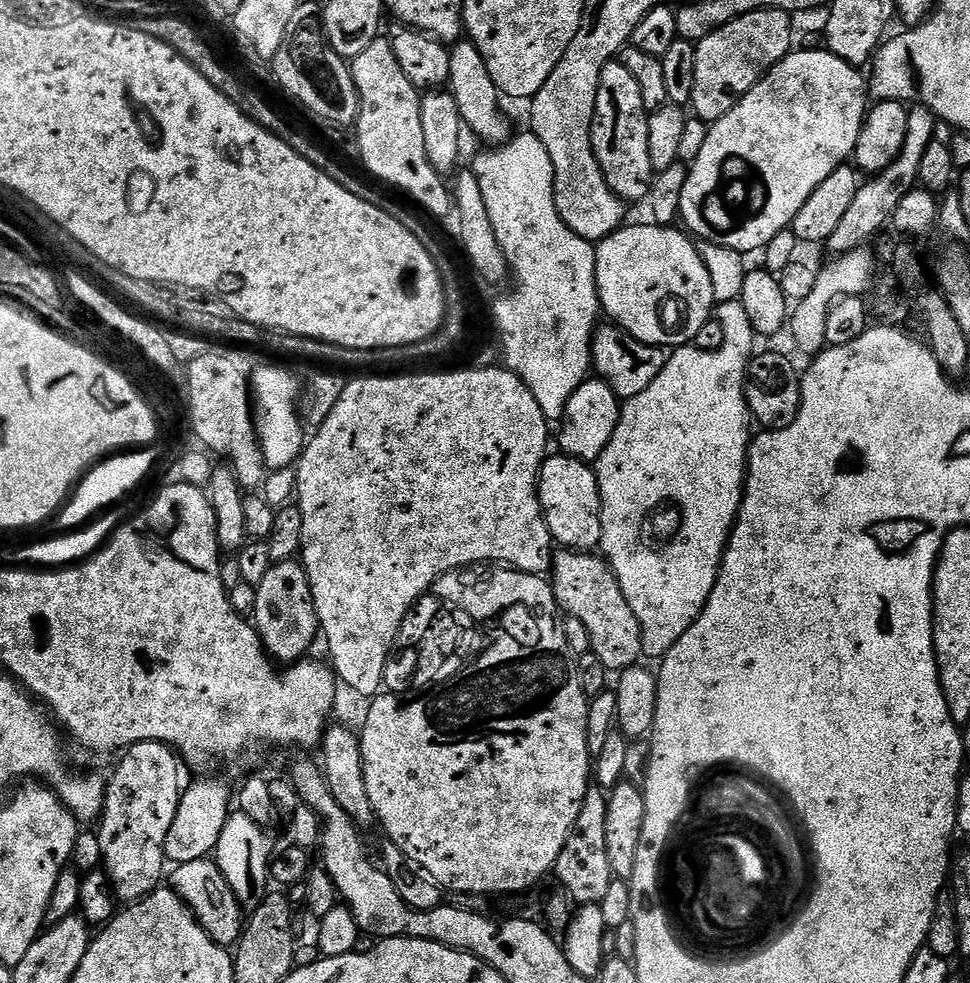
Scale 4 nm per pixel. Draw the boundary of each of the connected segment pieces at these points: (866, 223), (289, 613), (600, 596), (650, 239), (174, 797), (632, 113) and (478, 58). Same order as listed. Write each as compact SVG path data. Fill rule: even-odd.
M916 106L916 109L913 107L909 111L908 118L905 145L902 146L896 160L861 183L858 194L854 194L854 202L850 202L846 215L838 225L838 230L834 230L832 237L826 241L826 248L829 248L832 254L852 252L856 248L865 247L869 243L867 240L874 239L884 227L889 227L898 202L902 202L902 198L906 198L906 194L917 187L922 157L926 153L926 148L938 136L938 117L931 108Z
M295 559L273 563L272 568L266 570L266 578L262 578L262 582L255 585L255 589L256 611L254 613L254 627L256 633L260 635L260 641L264 644L265 652L268 653L273 661L279 662L281 660L281 665L284 666L305 659L311 653L308 651L311 650L312 643L318 640L320 619L316 613L310 582L303 563L297 562Z
M557 551L552 558L550 583L557 605L586 626L592 643L591 652L602 658L602 666L606 666L609 673L619 674L625 668L635 668L641 663L644 656L642 630L607 559L597 556L592 552Z
M650 222L634 226L626 224L599 241L596 248L595 280L603 313L632 337L663 348L685 347L693 343L716 306L710 273L697 243L685 231L676 229Z
M157 740L133 744L120 758L120 765L106 780L98 835L104 855L102 868L111 883L115 899L135 902L153 892L161 883L160 875L166 865L166 834L170 832L182 802L182 761L173 749Z
M619 62L607 64L602 70L598 86L598 98L592 123L592 149L602 166L602 174L625 202L649 199L654 173L650 162L650 138L648 137L648 117L650 113L642 102L642 89L634 79L634 74Z
M460 42L451 49L450 78L447 87L450 89L454 102L458 102L460 116L464 120L465 129L473 132L480 140L485 140L488 146L504 146L513 139L512 124L504 117L500 109L502 94L494 86L490 78L490 70L486 70L486 62L482 54L471 42Z

